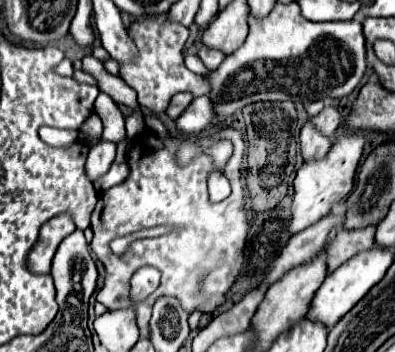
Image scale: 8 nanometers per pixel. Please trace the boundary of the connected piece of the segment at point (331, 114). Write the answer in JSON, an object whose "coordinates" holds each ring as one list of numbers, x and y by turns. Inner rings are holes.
{"coordinates":[[327,105,319,115,313,117,313,121,315,121,315,127,321,129,329,137,329,135,337,133,337,129,341,125,341,113,335,105]]}

